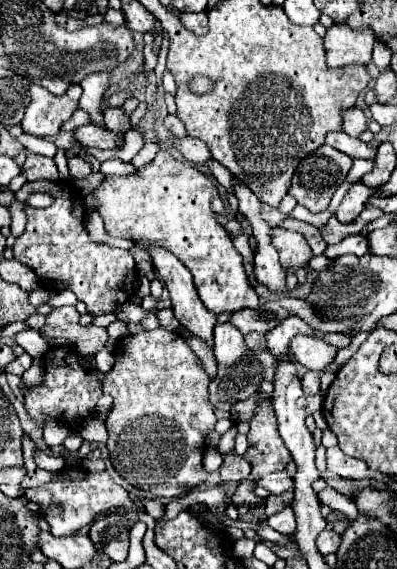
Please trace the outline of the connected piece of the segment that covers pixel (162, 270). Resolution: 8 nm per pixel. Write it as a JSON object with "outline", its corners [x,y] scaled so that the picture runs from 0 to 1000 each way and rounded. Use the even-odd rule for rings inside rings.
{"outline":[[[355,429],[360,439],[370,439],[370,446],[380,450],[380,457],[390,460],[390,471],[395,478],[406,482],[426,517],[431,517],[431,531],[436,531],[436,548],[441,548],[441,559],[471,576],[481,580],[491,591],[511,594],[526,608],[537,608],[537,576],[542,576],[542,552],[526,548],[511,531],[501,527],[501,517],[486,503],[486,489],[481,489],[481,478],[466,471],[461,460],[446,457],[446,450],[436,450],[426,439],[406,436],[406,432],[370,432],[370,429]]]}

